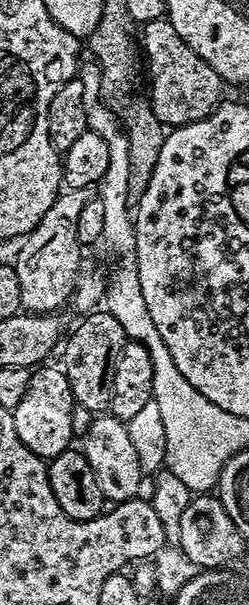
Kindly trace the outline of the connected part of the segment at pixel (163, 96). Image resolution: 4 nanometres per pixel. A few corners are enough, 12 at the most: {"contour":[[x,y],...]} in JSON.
{"contour":[[171,21],[142,26],[152,109],[202,119],[226,89]]}

